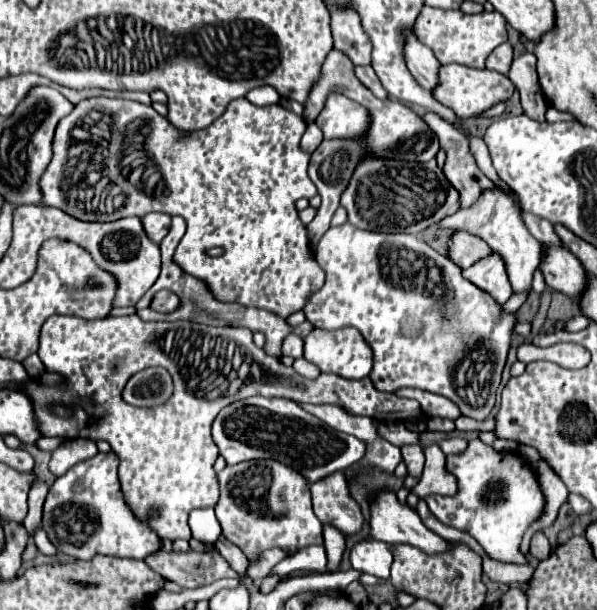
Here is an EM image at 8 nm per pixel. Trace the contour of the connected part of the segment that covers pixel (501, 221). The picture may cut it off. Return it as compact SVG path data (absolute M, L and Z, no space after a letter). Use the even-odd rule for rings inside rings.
M494 189L494 193L486 193L482 201L478 201L478 207L474 209L460 209L454 215L444 217L442 221L434 223L438 229L474 229L478 237L482 237L494 253L498 253L506 265L506 273L512 285L512 293L530 293L532 291L532 277L534 271L540 265L540 241L534 241L530 237L530 231L522 225L522 217L518 213L518 207L514 205L512 197L506 195L502 189Z

